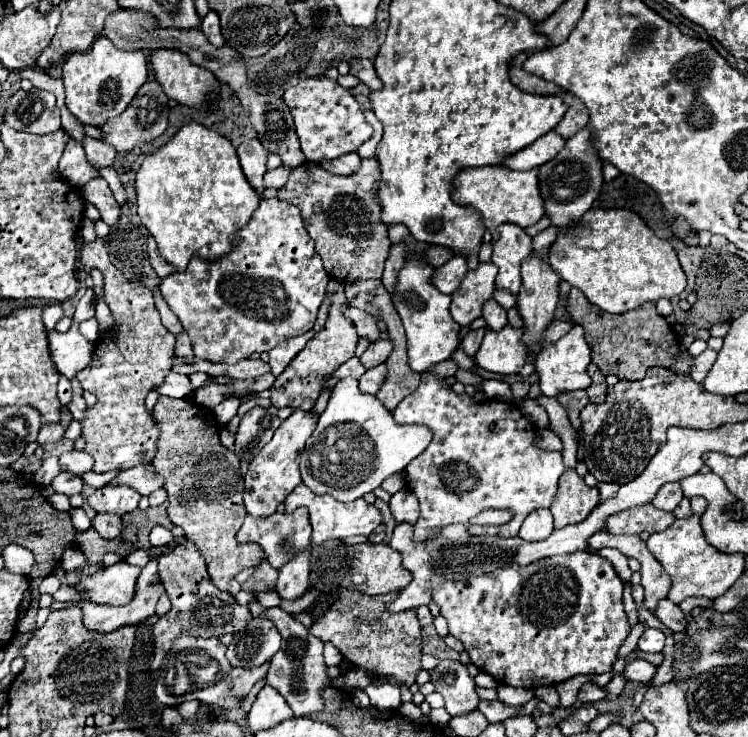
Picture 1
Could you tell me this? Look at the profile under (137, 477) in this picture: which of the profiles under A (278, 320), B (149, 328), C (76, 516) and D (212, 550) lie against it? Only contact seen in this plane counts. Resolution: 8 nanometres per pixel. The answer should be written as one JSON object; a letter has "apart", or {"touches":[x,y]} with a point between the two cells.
{"A":"apart","B":{"touches":[134,466]},"C":"apart","D":{"touches":[158,474]}}

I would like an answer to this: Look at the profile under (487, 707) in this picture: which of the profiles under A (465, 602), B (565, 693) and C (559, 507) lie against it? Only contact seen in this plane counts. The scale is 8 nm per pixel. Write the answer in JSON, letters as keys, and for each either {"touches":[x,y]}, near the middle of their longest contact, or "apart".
{"A":"apart","B":"apart","C":"apart"}

